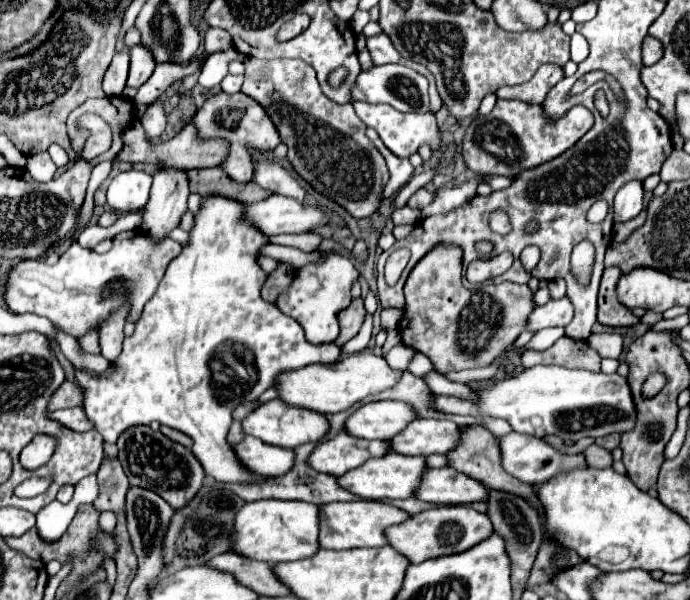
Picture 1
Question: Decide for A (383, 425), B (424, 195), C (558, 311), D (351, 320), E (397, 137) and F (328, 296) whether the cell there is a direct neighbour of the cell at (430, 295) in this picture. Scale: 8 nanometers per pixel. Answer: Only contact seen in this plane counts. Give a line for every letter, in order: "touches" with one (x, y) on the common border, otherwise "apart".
A: apart
B: apart
C: touches (528, 316)
D: apart
E: apart
F: apart

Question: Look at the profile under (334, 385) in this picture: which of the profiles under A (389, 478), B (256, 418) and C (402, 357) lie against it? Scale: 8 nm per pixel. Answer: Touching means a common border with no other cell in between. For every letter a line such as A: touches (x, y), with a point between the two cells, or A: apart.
A: apart
B: touches (300, 407)
C: touches (390, 366)

